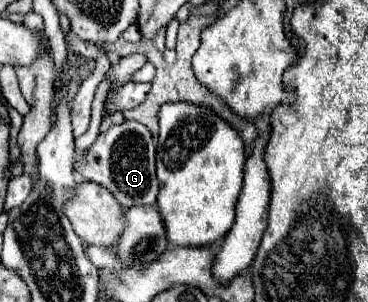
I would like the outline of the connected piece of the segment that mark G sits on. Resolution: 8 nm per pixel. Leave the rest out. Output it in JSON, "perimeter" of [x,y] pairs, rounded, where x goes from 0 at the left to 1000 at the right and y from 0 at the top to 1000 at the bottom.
{"perimeter":[[[337,401],[326,414],[299,421],[299,434],[266,447],[255,480],[223,520],[207,526],[201,566],[234,599],[261,599],[283,613],[337,692],[424,672],[424,480],[408,434],[386,407]]]}

